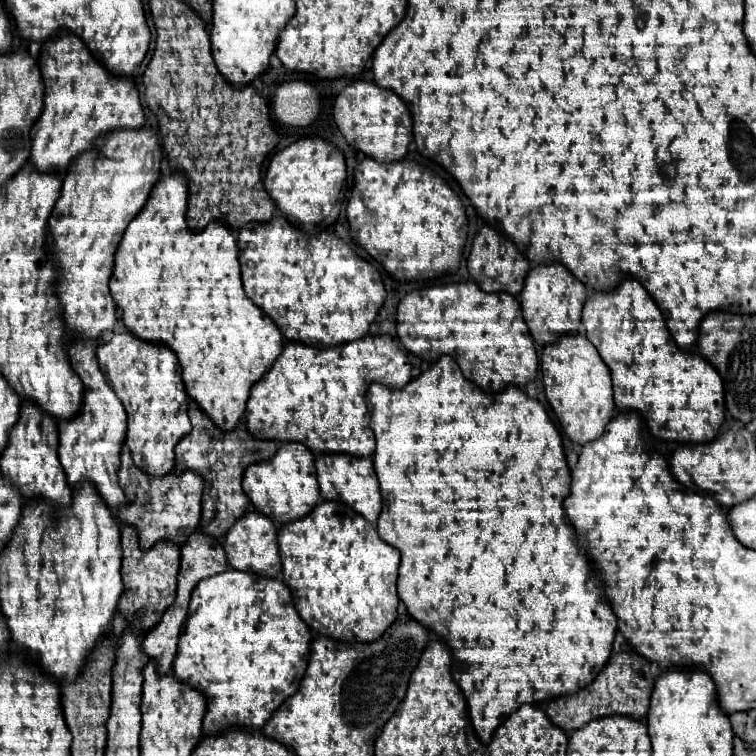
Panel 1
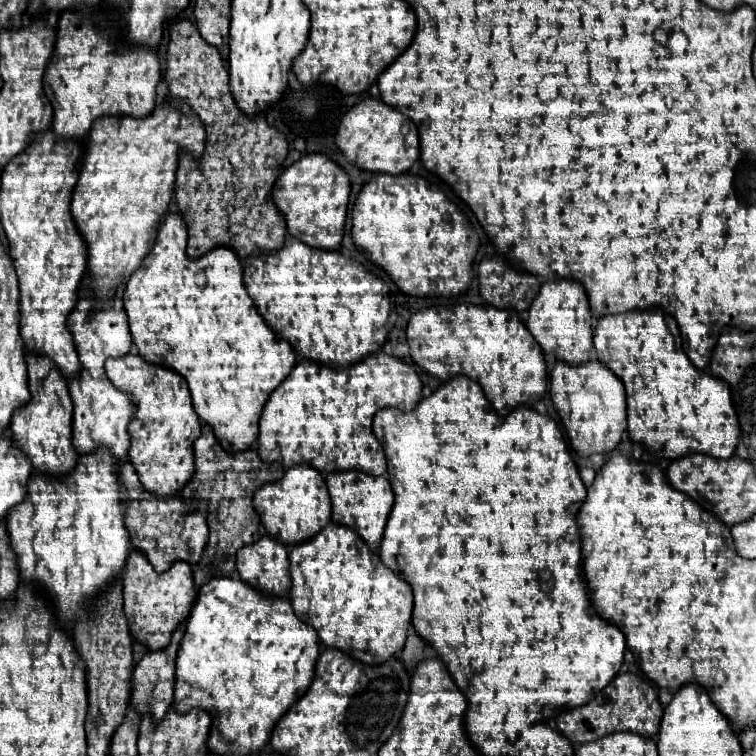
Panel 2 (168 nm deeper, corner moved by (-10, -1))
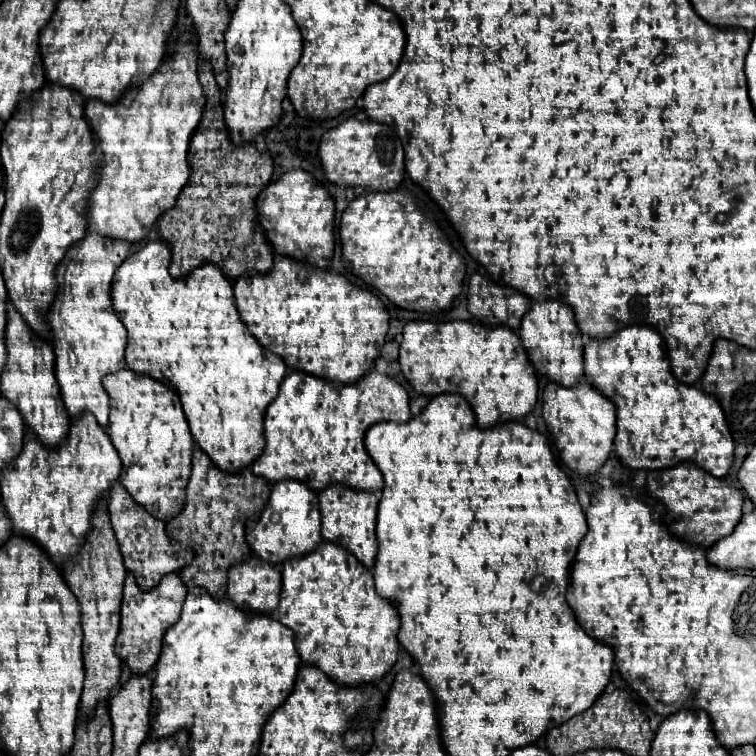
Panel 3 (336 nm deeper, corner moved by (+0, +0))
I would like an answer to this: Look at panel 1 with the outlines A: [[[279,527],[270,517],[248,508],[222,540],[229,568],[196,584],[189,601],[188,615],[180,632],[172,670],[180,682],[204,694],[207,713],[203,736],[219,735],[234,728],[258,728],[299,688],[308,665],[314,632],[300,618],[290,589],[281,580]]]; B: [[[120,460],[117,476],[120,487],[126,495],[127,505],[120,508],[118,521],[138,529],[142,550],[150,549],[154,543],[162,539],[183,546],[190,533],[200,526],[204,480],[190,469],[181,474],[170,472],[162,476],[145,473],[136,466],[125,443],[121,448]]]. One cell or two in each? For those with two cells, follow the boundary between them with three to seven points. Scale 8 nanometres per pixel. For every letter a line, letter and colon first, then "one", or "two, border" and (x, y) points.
A: two, border (229, 568), (233, 567), (238, 570), (256, 572), (261, 576), (280, 578)
B: one

